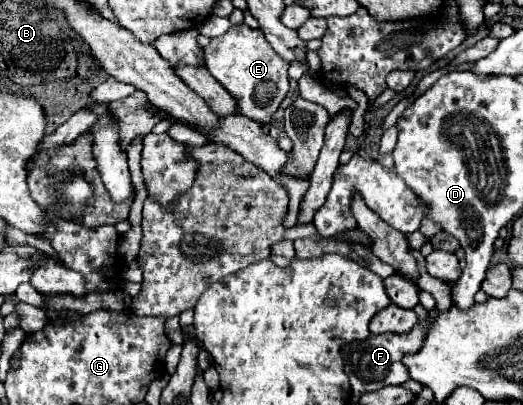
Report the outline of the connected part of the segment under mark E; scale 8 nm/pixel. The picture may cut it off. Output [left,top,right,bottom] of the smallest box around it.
[206,24,288,126]

